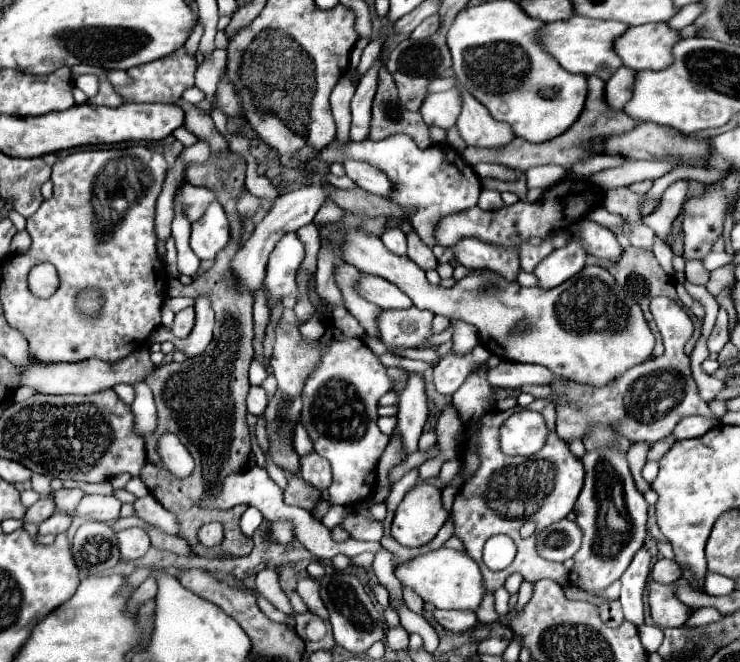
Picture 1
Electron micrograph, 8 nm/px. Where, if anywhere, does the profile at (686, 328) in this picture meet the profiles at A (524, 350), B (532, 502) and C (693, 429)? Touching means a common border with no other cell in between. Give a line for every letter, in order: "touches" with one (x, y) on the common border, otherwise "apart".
A: touches (607, 382)
B: touches (555, 426)
C: touches (691, 416)

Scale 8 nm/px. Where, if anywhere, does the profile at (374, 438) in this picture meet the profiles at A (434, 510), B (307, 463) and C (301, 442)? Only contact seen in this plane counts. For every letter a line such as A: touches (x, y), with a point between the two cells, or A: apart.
A: apart
B: touches (329, 465)
C: touches (308, 435)

